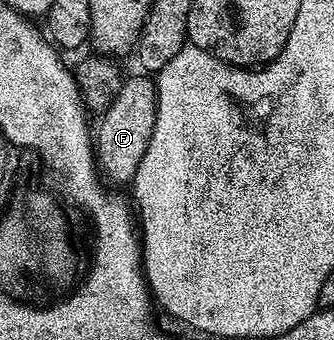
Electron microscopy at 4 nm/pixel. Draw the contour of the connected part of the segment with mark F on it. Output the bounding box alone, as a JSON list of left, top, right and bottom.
[95,73,157,184]

